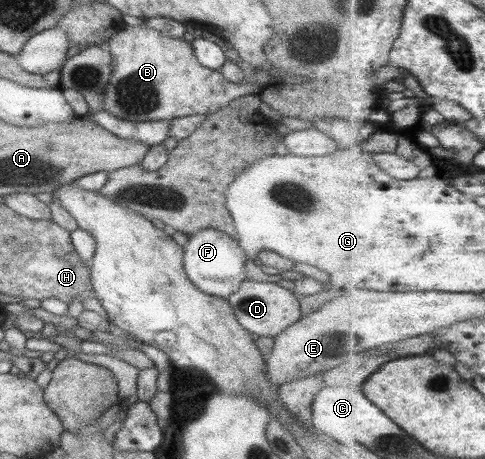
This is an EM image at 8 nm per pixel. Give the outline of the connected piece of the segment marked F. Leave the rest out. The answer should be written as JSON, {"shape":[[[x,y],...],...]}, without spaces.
{"shape":[[[200,229],[197,233],[187,235],[187,243],[183,250],[182,264],[187,279],[191,284],[209,296],[227,300],[239,289],[245,279],[246,253],[232,237],[216,229]]]}

